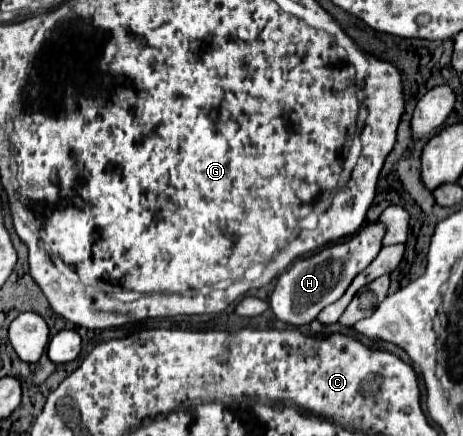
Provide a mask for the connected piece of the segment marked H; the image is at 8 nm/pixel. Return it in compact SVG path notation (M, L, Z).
M374 220L374 222L368 222L354 238L340 244L330 244L320 252L316 252L314 256L294 262L284 274L278 276L276 288L270 298L270 306L274 314L282 322L288 322L292 326L310 324L312 320L316 320L318 312L328 304L336 302L346 292L350 282L364 268L372 264L372 260L382 250L382 238L384 238L384 224L380 220Z

